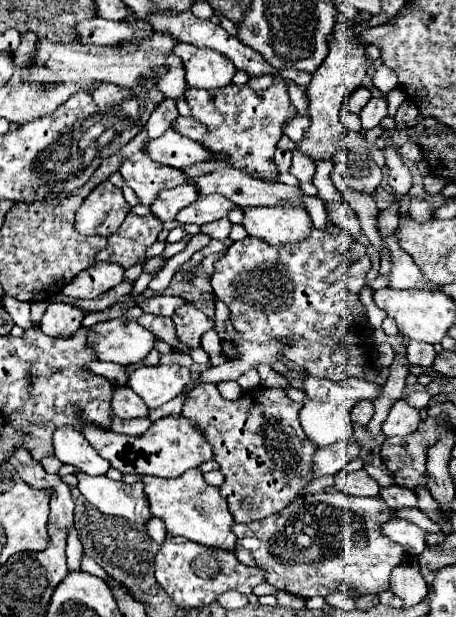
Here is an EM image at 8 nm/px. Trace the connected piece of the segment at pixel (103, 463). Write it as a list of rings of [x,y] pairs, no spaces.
[[[59,428],[59,432],[55,432],[53,436],[53,446],[55,456],[63,464],[71,464],[85,474],[101,476],[107,474],[107,470],[111,468],[111,464],[95,452],[85,436],[73,428]]]

